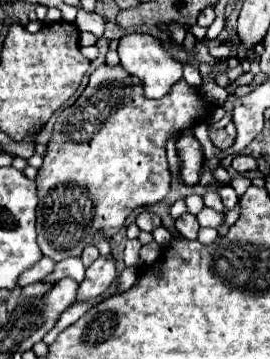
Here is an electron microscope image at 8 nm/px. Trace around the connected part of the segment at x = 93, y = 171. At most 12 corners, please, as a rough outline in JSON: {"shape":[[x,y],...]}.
{"shape":[[95,69],[57,117],[37,243],[53,261],[171,191],[167,141],[217,107]]}

